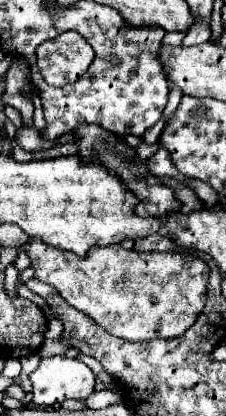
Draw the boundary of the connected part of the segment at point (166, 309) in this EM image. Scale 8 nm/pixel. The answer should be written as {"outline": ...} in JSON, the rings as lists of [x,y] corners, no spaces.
{"outline":[[[28,238],[24,252],[30,258],[34,268],[34,276],[40,282],[46,282],[58,290],[58,294],[76,310],[94,318],[104,330],[108,330],[116,338],[124,338],[130,342],[148,342],[154,338],[178,338],[182,336],[198,318],[206,304],[206,286],[210,268],[204,260],[182,254],[182,252],[134,252],[118,246],[102,246],[92,248],[88,256],[80,258],[74,252],[66,252],[60,248],[50,248],[42,244],[42,240]]]}

